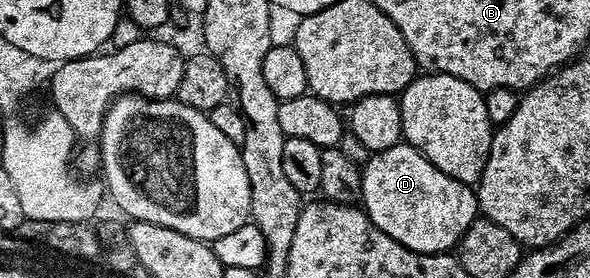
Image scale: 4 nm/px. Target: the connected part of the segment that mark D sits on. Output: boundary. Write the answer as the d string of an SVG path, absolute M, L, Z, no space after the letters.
M407 142L390 150L373 152L360 170L360 200L368 217L390 238L415 252L447 253L459 244L462 234L478 218L475 191L461 180L450 178Z

